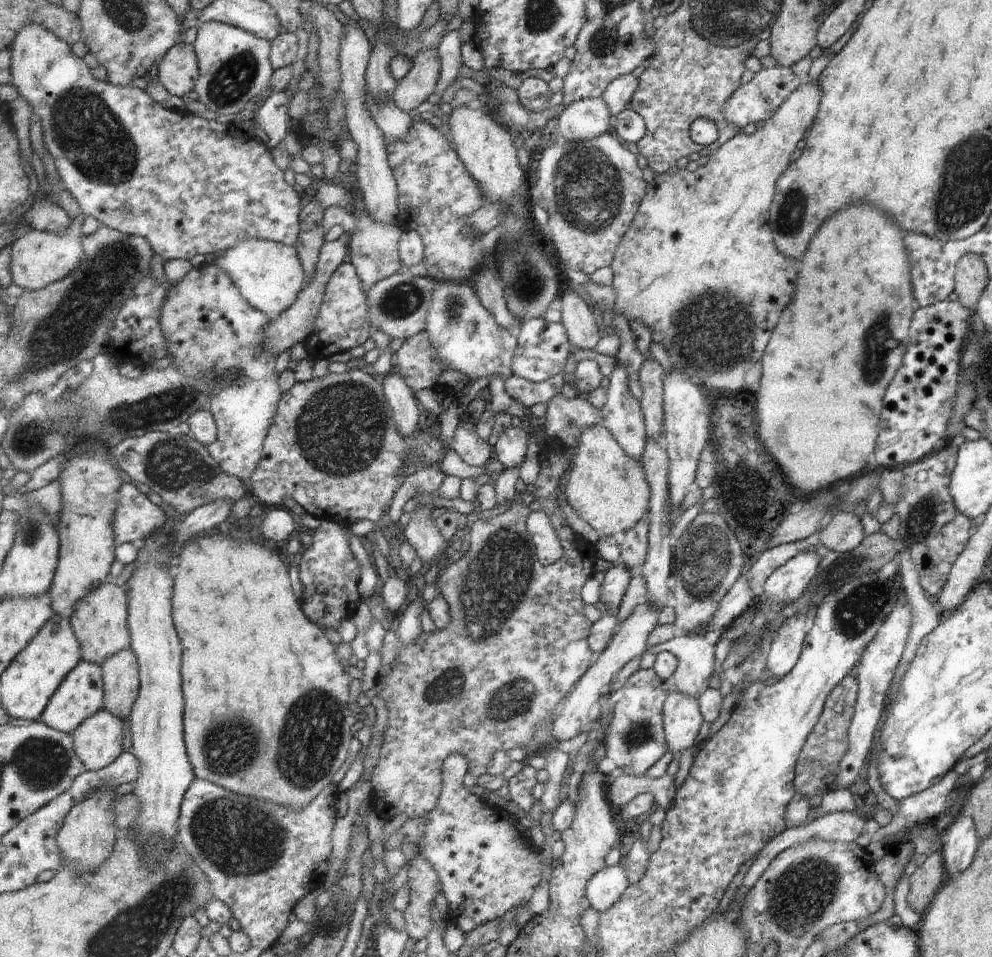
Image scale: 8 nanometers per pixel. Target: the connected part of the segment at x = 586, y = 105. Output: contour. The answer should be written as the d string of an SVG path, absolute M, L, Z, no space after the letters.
M587 98L559 109L558 130L566 141L591 141L613 125L612 110L603 98Z

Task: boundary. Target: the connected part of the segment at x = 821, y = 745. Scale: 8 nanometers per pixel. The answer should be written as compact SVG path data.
M853 674L846 675L827 694L823 711L819 714L819 719L811 728L809 735L805 738L805 743L798 753L795 762L793 787L806 796L814 804L819 795L829 790L832 784L834 773L846 750L846 731L852 718L852 709L856 702L856 680Z

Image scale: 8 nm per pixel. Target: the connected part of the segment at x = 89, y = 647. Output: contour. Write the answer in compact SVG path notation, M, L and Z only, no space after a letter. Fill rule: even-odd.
M103 584L93 590L80 604L70 620L73 633L80 642L82 661L102 666L108 659L122 651L132 650L129 631L128 594L125 588L115 584Z

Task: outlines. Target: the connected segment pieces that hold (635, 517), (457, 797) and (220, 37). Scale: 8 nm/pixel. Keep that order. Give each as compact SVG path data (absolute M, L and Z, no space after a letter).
M602 425L587 428L569 468L564 494L571 509L600 537L632 530L649 512L652 489L641 463L632 460Z
M454 753L452 756L449 756L448 759L444 761L444 789L441 794L438 806L433 810L429 815L426 816L426 822L424 823L423 837L420 839L420 851L422 852L422 856L436 869L437 875L440 877L440 882L442 885L442 894L447 900L447 904L449 907L448 913L445 915L445 918L451 924L454 924L458 927L463 933L473 932L477 926L481 926L485 924L485 922L499 920L513 906L517 906L519 904L521 907L518 910L516 923L523 928L523 926L527 925L533 918L534 915L530 914L528 910L528 903L530 899L534 896L536 889L540 886L542 882L541 876L541 865L539 864L539 860L537 860L537 849L532 844L532 840L530 839L529 832L527 832L528 822L523 819L518 819L518 817L509 813L505 807L498 806L490 806L489 804L485 804L483 801L482 795L484 790L469 788L463 784L464 773L467 768L467 758L460 753Z
M210 21L199 26L193 46L200 65L200 80L194 91L198 100L217 115L237 115L270 86L275 69L270 60L269 41L244 29Z

